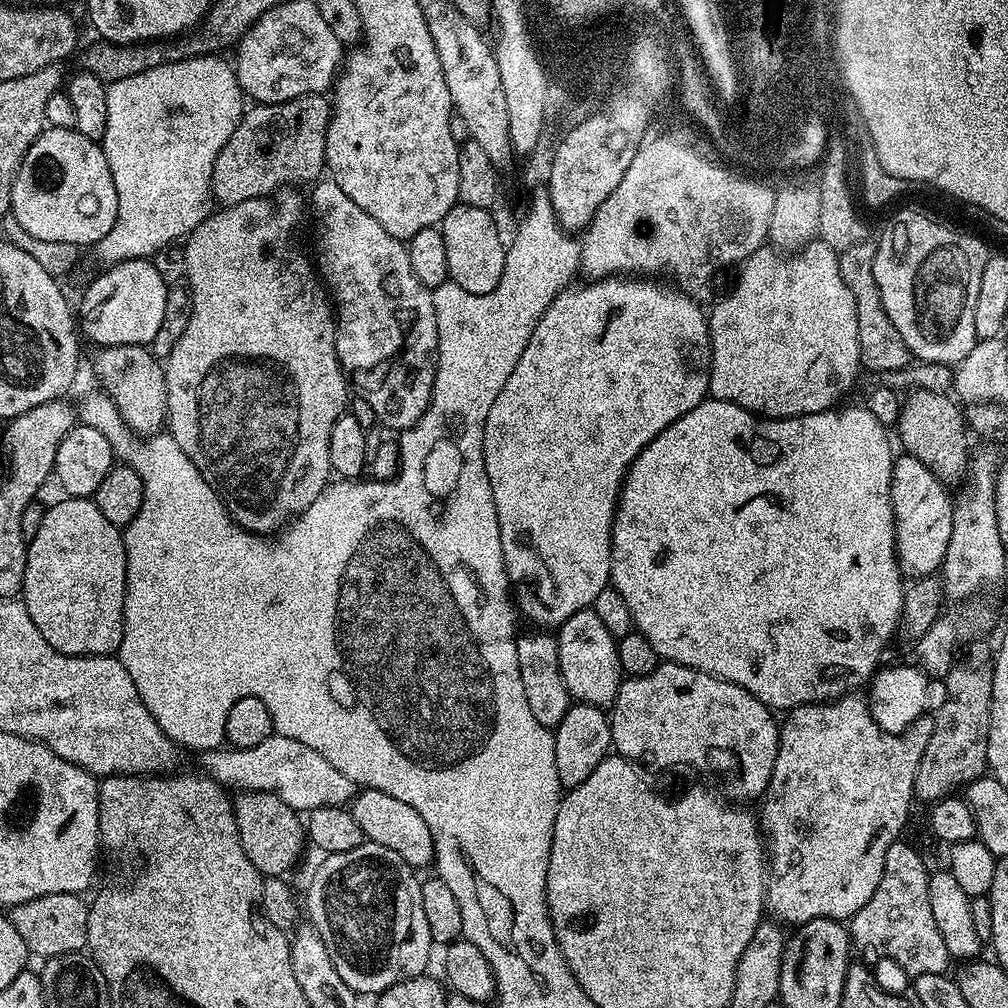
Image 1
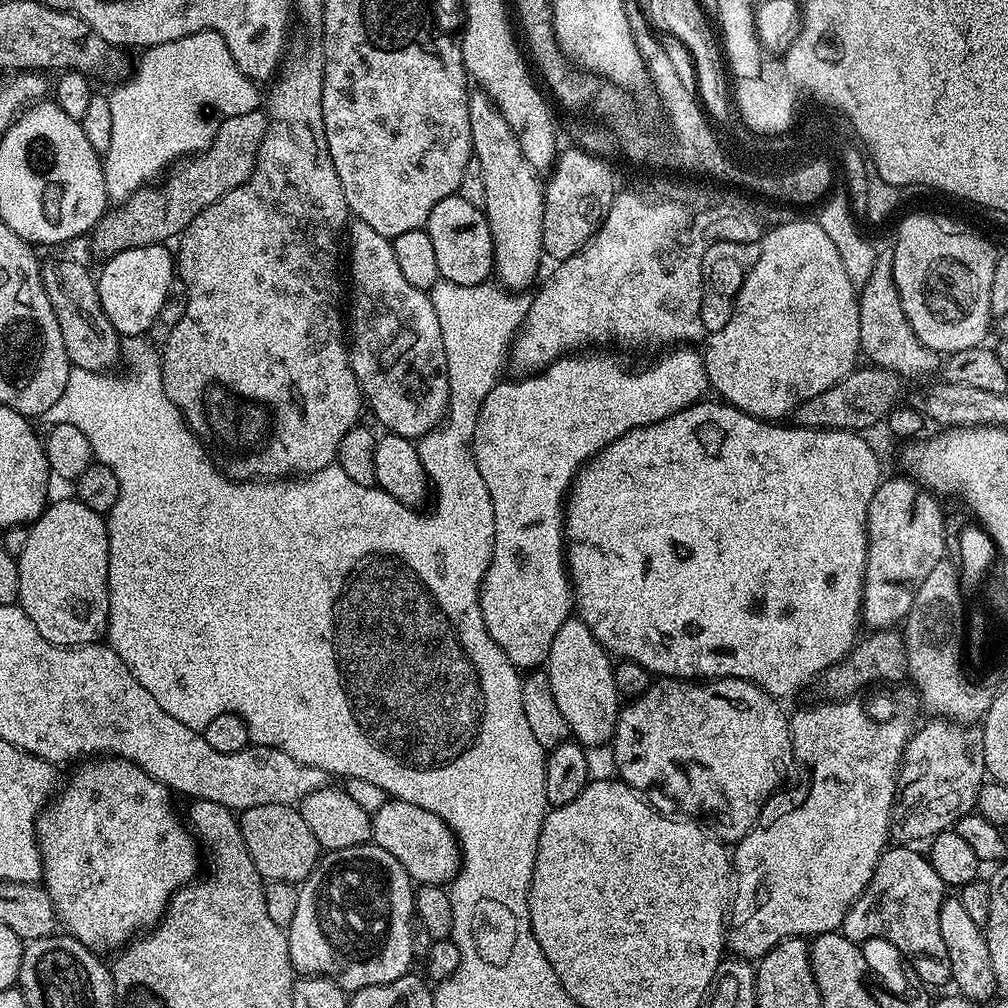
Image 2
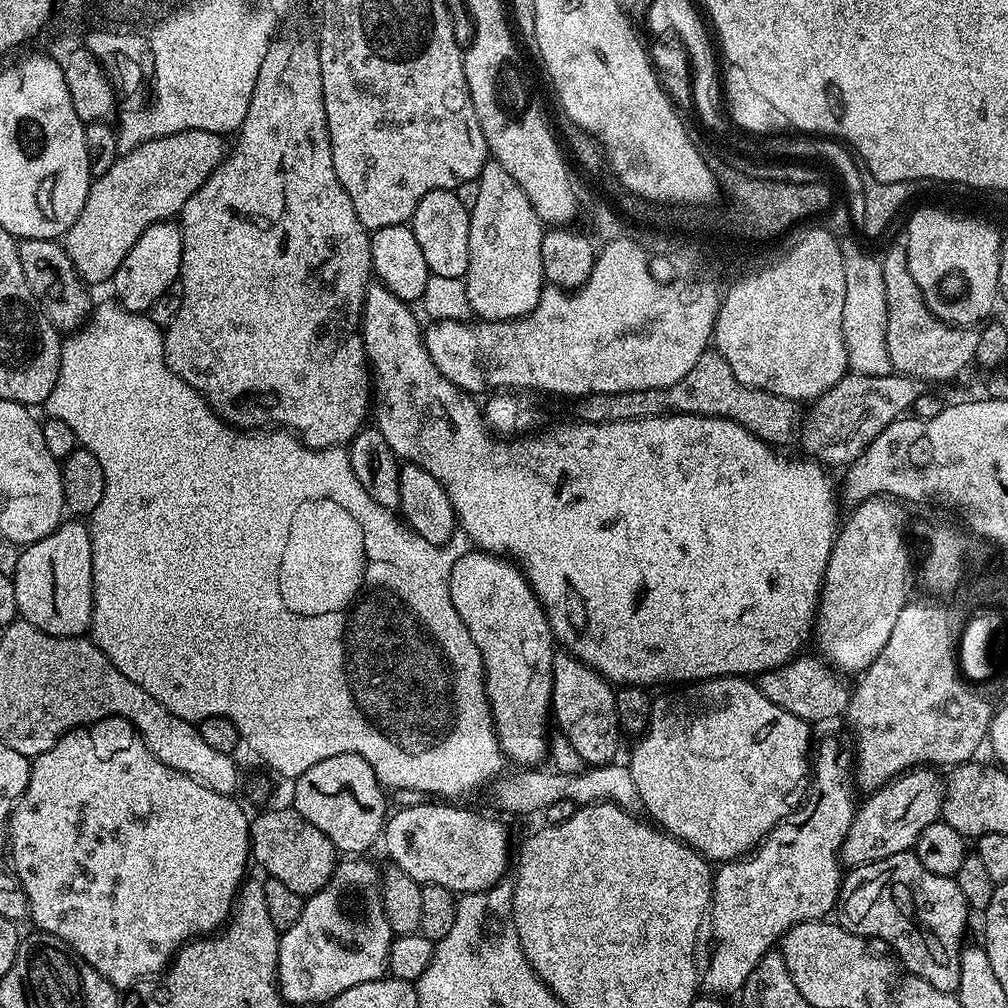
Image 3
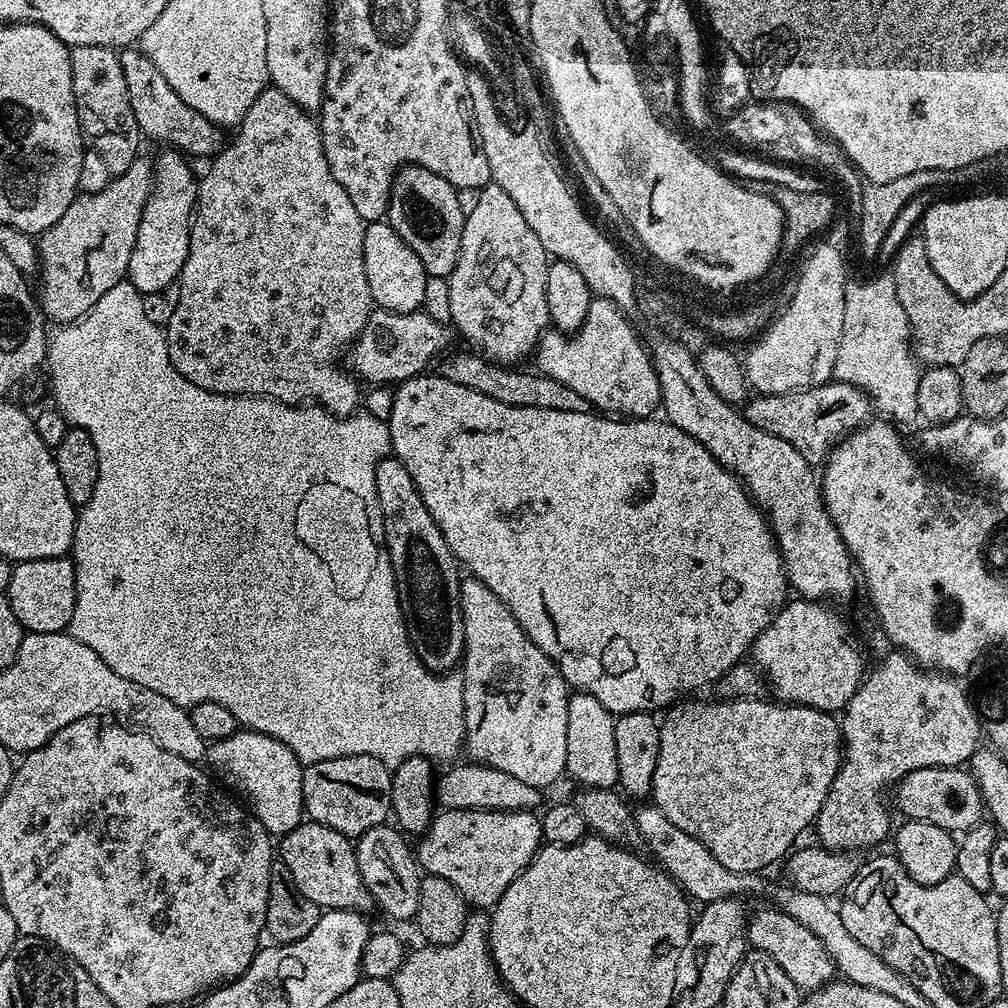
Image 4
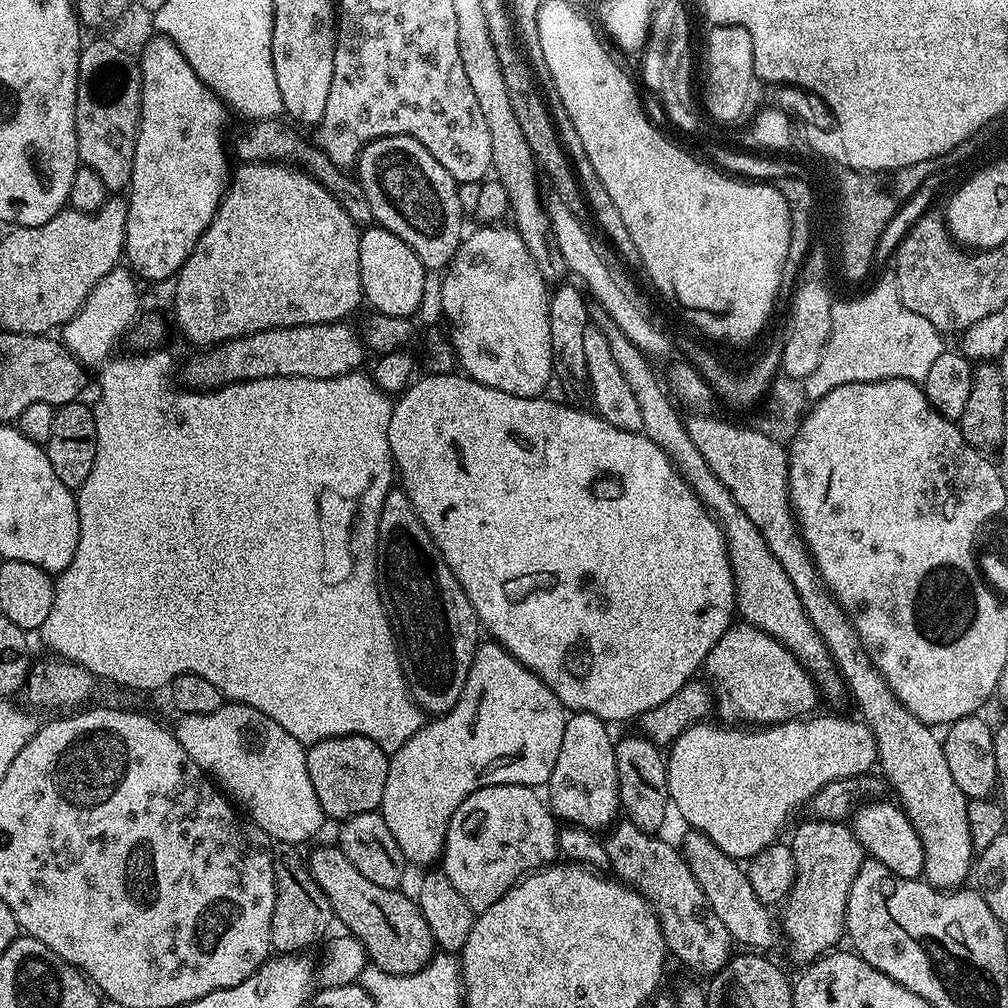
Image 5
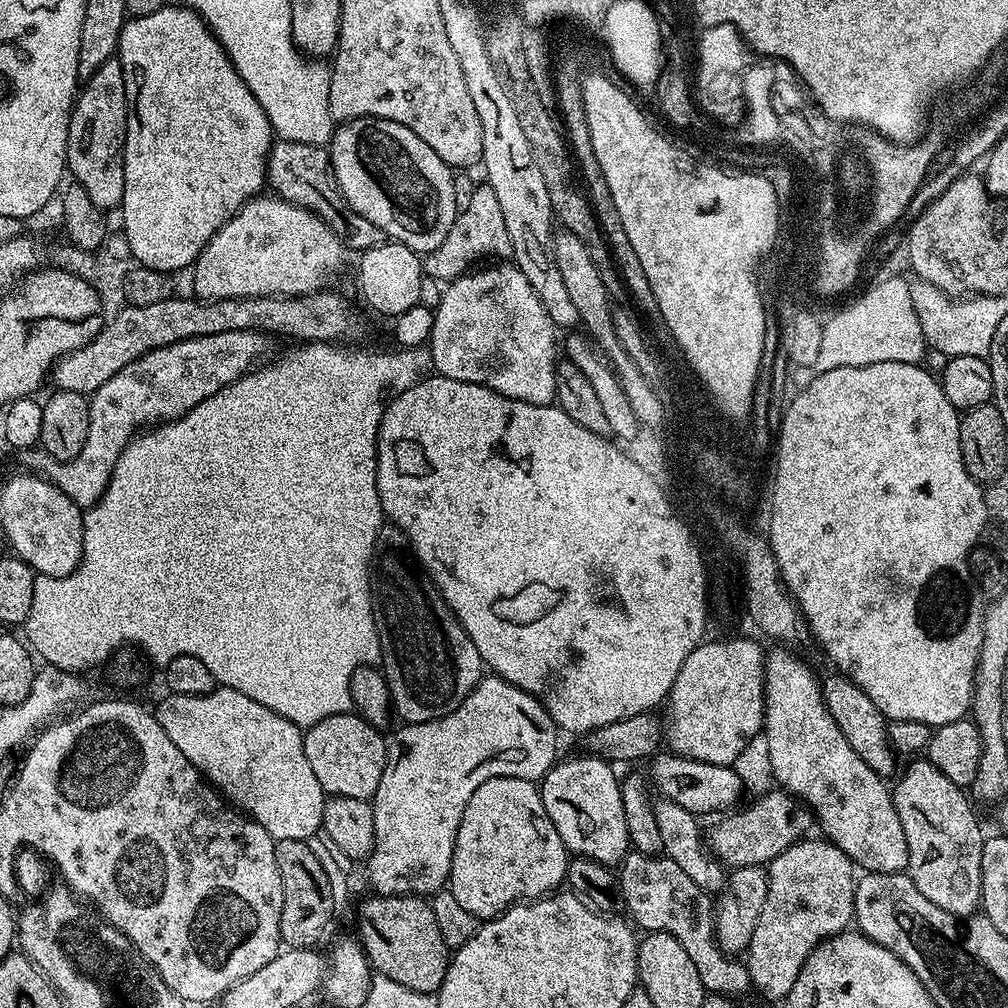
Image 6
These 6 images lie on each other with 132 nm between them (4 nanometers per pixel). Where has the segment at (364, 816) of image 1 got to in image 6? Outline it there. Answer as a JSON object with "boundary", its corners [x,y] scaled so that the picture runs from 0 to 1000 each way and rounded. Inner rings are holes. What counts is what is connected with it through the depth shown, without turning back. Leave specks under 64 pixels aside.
{"boundary":[[[517,770],[486,772],[478,776],[478,780],[466,788],[466,796],[462,796],[450,835],[446,883],[461,903],[479,915],[498,908],[513,895],[527,895],[551,886],[561,876],[564,852],[563,842],[558,831],[554,831],[554,823],[550,823],[542,800],[538,800],[535,781]]]}

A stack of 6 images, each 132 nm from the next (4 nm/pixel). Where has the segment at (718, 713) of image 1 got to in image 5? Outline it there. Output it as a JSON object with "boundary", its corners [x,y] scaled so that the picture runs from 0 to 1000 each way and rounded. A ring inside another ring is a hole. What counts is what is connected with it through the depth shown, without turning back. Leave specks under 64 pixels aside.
{"boundary":[[[806,708],[801,712],[792,714],[781,714],[779,718],[763,718],[761,720],[719,720],[717,717],[695,716],[693,718],[686,718],[675,731],[662,743],[661,753],[663,755],[663,792],[668,803],[675,805],[677,813],[683,816],[684,822],[695,825],[700,831],[704,831],[704,835],[708,835],[708,839],[712,839],[712,843],[716,843],[716,847],[720,847],[724,851],[735,855],[741,855],[746,850],[751,849],[756,843],[760,843],[760,839],[771,836],[775,832],[774,824],[782,817],[782,809],[789,802],[801,799],[810,789],[814,786],[820,778],[828,774],[838,774],[844,770],[861,768],[870,761],[871,751],[869,748],[869,732],[863,720],[858,718],[856,713],[840,714],[837,710],[813,710],[814,708]]]}

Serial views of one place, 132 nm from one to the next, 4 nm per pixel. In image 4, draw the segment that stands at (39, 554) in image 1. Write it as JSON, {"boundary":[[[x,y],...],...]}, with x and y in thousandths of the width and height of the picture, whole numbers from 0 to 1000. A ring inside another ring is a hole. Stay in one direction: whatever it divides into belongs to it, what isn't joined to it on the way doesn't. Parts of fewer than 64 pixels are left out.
{"boundary":[[[55,552],[45,556],[22,556],[12,564],[6,588],[14,613],[28,627],[62,627],[73,607],[75,574],[70,555]]]}

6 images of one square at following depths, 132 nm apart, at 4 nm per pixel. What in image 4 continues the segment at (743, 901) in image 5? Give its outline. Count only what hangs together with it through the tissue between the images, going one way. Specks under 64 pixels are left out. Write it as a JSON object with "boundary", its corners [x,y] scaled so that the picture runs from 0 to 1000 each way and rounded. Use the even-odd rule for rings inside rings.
{"boundary":[[[769,899],[761,900],[747,913],[745,910],[741,914],[741,936],[749,943],[758,944],[764,950],[768,950],[768,954],[776,958],[780,970],[784,970],[784,974],[788,974],[795,982],[809,982],[822,975],[827,968],[827,957],[817,936],[808,927],[804,927],[804,923],[800,923],[800,919],[792,915],[792,911],[784,911],[784,907],[775,905]]]}

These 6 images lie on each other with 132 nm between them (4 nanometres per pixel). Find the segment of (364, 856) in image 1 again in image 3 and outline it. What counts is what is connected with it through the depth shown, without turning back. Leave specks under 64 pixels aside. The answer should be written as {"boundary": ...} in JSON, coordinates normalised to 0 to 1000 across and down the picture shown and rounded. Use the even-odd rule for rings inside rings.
{"boundary":[[[338,852],[323,879],[303,892],[296,915],[280,926],[274,970],[287,997],[324,997],[347,978],[382,971],[391,928],[380,901],[378,862],[361,852]]]}

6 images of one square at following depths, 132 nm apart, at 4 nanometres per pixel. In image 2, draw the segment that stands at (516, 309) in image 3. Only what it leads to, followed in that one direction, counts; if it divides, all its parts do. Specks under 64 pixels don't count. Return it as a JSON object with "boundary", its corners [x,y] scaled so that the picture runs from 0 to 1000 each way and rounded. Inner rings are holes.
{"boundary":[[[472,89],[464,100],[468,150],[480,168],[481,196],[478,203],[484,213],[488,239],[490,240],[490,274],[505,288],[520,288],[536,266],[536,254],[540,250],[538,240],[538,208],[540,187],[533,168],[518,153],[511,129],[484,96],[483,91]]]}

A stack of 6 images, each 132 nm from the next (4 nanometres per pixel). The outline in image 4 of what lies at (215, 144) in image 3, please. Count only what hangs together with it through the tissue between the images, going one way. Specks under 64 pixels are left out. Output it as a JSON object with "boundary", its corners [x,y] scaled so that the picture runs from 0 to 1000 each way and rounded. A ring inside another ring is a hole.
{"boundary":[[[136,157],[122,173],[116,174],[105,185],[105,188],[96,190],[79,190],[65,204],[65,212],[54,220],[45,230],[39,231],[40,264],[38,279],[38,301],[41,310],[49,318],[57,317],[57,322],[69,321],[79,317],[119,278],[124,277],[129,264],[129,248],[133,248],[133,236],[137,236],[137,220],[141,216],[141,208],[151,194],[153,163],[150,158]]]}

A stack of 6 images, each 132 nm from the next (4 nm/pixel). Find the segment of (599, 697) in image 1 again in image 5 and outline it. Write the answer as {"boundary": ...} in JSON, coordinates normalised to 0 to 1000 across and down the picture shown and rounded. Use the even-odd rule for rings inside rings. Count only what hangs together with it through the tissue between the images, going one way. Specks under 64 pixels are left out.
{"boundary":[[[584,706],[566,707],[559,715],[558,744],[554,744],[554,756],[550,756],[550,764],[542,779],[542,797],[548,803],[548,809],[560,817],[576,817],[588,823],[602,822],[616,805],[611,739],[603,722],[600,715]]]}

